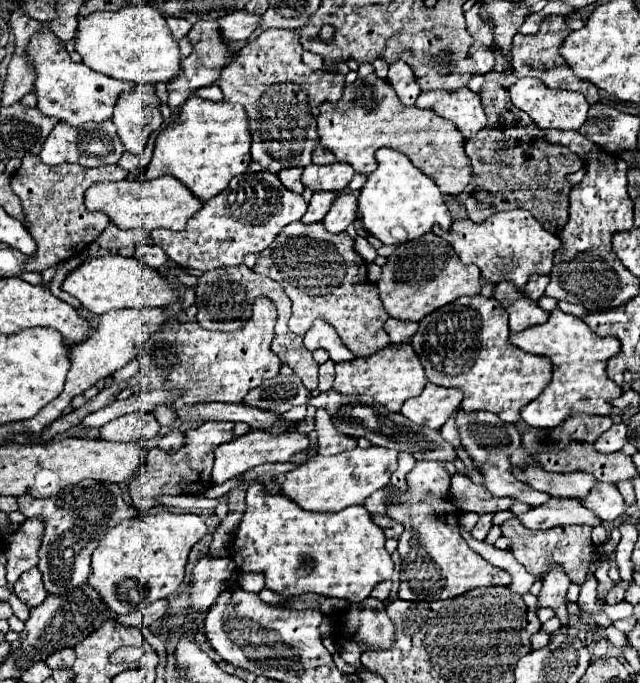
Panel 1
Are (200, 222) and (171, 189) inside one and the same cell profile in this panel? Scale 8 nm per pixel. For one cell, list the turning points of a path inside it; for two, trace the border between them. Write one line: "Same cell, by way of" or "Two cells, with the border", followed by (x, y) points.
Two cells, with the border (149, 233), (158, 228), (181, 232), (186, 227), (186, 222), (202, 208), (203, 203)

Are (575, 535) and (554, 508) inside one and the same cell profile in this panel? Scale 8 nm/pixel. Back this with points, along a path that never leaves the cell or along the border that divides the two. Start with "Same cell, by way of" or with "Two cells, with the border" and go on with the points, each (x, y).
Two cells, with the border (515, 519), (520, 521), (522, 526), (535, 531), (571, 525), (588, 525), (593, 527)

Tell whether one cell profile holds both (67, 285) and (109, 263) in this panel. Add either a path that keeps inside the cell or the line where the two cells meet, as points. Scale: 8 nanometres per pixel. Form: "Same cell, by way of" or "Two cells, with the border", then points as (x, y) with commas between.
Same cell, by way of (90, 284)

